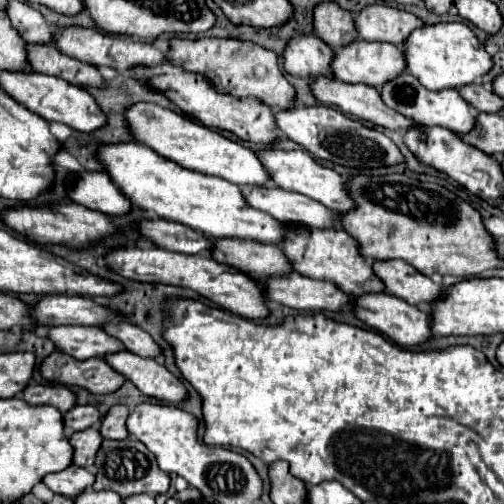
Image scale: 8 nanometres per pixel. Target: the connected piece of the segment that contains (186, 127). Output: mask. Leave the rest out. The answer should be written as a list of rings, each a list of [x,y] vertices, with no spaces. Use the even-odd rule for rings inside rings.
[[[136,103],[126,111],[126,119],[130,123],[130,129],[138,143],[148,145],[150,149],[158,151],[158,155],[166,159],[174,159],[174,163],[192,169],[202,171],[206,175],[222,177],[230,183],[238,185],[250,185],[250,187],[262,187],[270,183],[270,173],[262,165],[262,161],[246,149],[244,145],[230,141],[222,137],[218,131],[204,127],[202,123],[196,123],[188,117],[182,117],[170,109],[162,109],[152,103]]]

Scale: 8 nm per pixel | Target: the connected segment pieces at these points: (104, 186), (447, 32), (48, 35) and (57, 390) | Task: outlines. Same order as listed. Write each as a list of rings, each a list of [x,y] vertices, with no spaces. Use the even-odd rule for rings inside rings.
[[[82,173],[76,187],[68,193],[72,201],[112,217],[128,215],[134,209],[130,199],[126,199],[126,195],[114,187],[106,173]]]
[[[466,23],[426,25],[422,29],[412,31],[404,47],[406,47],[406,63],[408,63],[406,71],[416,79],[420,79],[420,83],[430,91],[460,89],[464,85],[478,81],[494,67],[492,57],[486,53],[484,45],[478,41],[474,31]]]
[[[10,1],[8,15],[10,15],[12,25],[18,29],[18,33],[28,43],[38,43],[38,45],[52,45],[54,43],[54,27],[42,17],[40,11],[32,9],[26,3]]]
[[[28,385],[22,391],[22,399],[30,405],[54,405],[60,413],[66,413],[76,405],[74,391],[64,385]]]

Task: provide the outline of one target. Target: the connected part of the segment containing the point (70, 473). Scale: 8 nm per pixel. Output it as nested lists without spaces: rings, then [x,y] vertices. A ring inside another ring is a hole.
[[[70,465],[68,469],[60,471],[60,473],[50,473],[44,477],[44,483],[58,495],[66,495],[66,497],[78,497],[84,489],[92,487],[94,483],[94,475],[88,469]]]

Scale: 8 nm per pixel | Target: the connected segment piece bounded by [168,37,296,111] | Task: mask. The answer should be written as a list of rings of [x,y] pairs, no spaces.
[[[204,37],[198,41],[190,39],[172,39],[170,61],[180,63],[188,71],[196,71],[210,81],[214,81],[220,93],[236,95],[236,97],[258,97],[274,111],[286,111],[294,105],[296,89],[286,81],[280,71],[278,55],[274,51],[266,51],[250,41],[238,39],[220,39],[220,37]]]

